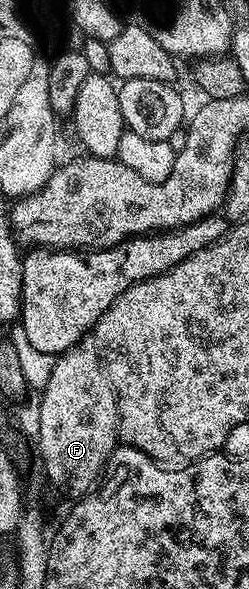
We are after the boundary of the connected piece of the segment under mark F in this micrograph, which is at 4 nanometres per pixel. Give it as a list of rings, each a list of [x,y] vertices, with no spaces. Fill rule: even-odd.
[[[74,347],[55,357],[53,373],[42,389],[41,396],[44,397],[38,400],[38,443],[44,458],[44,472],[58,491],[75,498],[83,498],[97,487],[105,471],[104,463],[109,463],[112,453],[118,447],[120,434],[116,392],[108,381],[108,375],[104,373],[97,349],[84,347]]]

